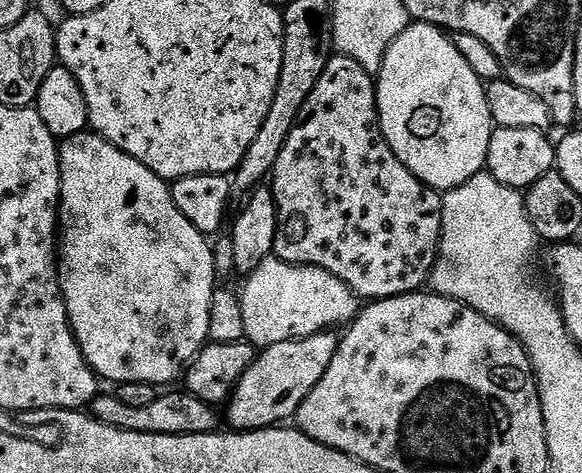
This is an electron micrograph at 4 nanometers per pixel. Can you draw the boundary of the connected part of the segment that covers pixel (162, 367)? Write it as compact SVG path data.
M86 130L74 136L64 137L60 141L61 154L61 206L59 209L59 275L61 292L65 295L65 305L77 345L81 347L83 358L97 373L102 381L110 380L113 386L127 382L147 382L164 386L172 380L180 381L183 373L201 353L202 348L210 343L211 302L217 280L217 268L213 265L213 252L209 249L210 241L179 210L173 201L170 185L156 176L151 169L131 158L123 150L109 144L92 130Z

